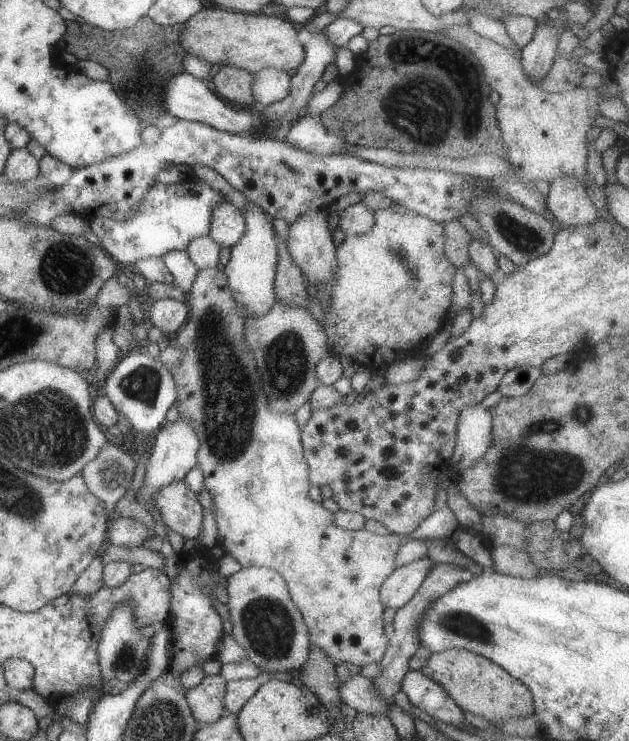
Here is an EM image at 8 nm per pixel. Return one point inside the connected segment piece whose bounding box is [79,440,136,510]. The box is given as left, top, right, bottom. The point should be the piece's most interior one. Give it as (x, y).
(107, 475)

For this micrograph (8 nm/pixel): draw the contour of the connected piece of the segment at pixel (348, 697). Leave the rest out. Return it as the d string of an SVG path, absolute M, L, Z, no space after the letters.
M359 673L338 683L338 695L340 702L347 704L357 713L363 712L371 715L388 714L388 706L392 702L379 695L372 687L372 682Z

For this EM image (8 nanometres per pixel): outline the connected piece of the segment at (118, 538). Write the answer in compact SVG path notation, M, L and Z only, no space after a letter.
M118 517L110 521L106 526L106 533L111 545L125 549L139 547L145 538L156 536L139 521L130 517Z

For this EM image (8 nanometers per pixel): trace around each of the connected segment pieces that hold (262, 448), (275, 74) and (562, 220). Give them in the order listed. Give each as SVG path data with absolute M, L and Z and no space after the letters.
M217 267L198 269L187 294L185 294L185 303L188 308L186 321L178 328L171 340L171 344L179 347L184 354L181 357L180 364L170 370L174 378L176 388L175 406L179 417L187 419L194 428L200 445L196 452L196 464L203 473L203 486L211 495L212 512L215 526L217 528L216 540L219 540L219 546L233 560L236 560L241 567L255 565L258 567L267 567L278 573L286 582L289 596L293 604L302 614L303 622L308 630L309 642L311 645L321 649L331 660L334 666L337 663L351 663L353 666L361 668L369 663L378 663L385 652L388 638L383 635L383 620L381 613L385 609L380 601L378 593L379 587L387 575L390 575L395 568L393 559L395 554L403 544L408 541L407 535L398 535L395 533L385 533L377 535L361 528L356 531L350 531L339 528L333 520L332 513L325 509L321 503L315 502L308 497L308 466L306 458L302 453L302 444L300 439L300 428L295 422L294 415L285 413L275 413L268 408L266 394L261 390L260 376L256 369L252 353L247 350L244 335L245 314L235 304L231 289L228 287L224 272Z
M264 68L253 74L250 89L254 96L254 110L260 111L263 107L285 98L288 92L291 77L286 71Z
M570 176L550 180L546 210L549 210L548 217L555 218L565 228L586 225L598 218L583 182Z

